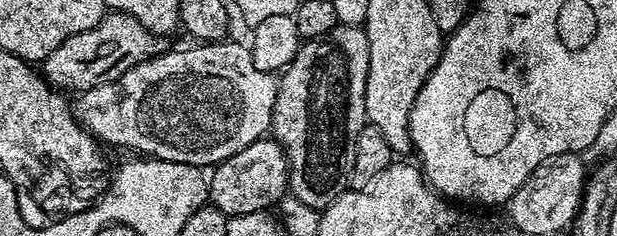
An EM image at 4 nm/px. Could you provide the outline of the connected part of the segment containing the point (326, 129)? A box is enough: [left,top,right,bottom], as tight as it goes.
[271,25,369,211]

